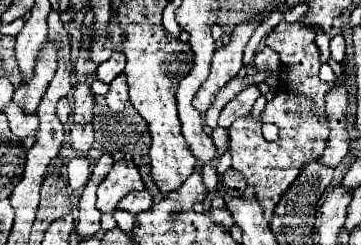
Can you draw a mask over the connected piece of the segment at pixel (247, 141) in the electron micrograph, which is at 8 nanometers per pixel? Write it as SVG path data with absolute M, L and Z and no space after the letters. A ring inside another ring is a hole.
M284 21L274 27L270 31L270 35L264 39L264 43L274 49L278 55L280 55L280 75L278 75L278 89L282 93L276 93L274 99L270 99L262 111L262 117L260 121L252 121L250 117L242 117L242 119L236 119L232 125L230 125L230 157L232 157L232 167L242 171L248 185L254 185L256 187L256 197L260 199L260 205L264 209L264 215L268 219L268 223L272 221L272 215L274 215L274 207L278 205L280 197L286 193L286 189L294 183L294 179L300 175L302 167L306 163L312 163L312 161L318 161L328 145L328 137L330 137L330 129L328 129L328 115L324 111L324 97L328 91L332 91L336 87L336 81L332 83L324 83L318 79L318 69L320 69L320 51L314 43L316 39L316 31L314 29L308 29L300 23L292 23L292 25L286 25ZM264 123L274 123L278 129L280 129L280 139L270 143L262 137L262 125Z

